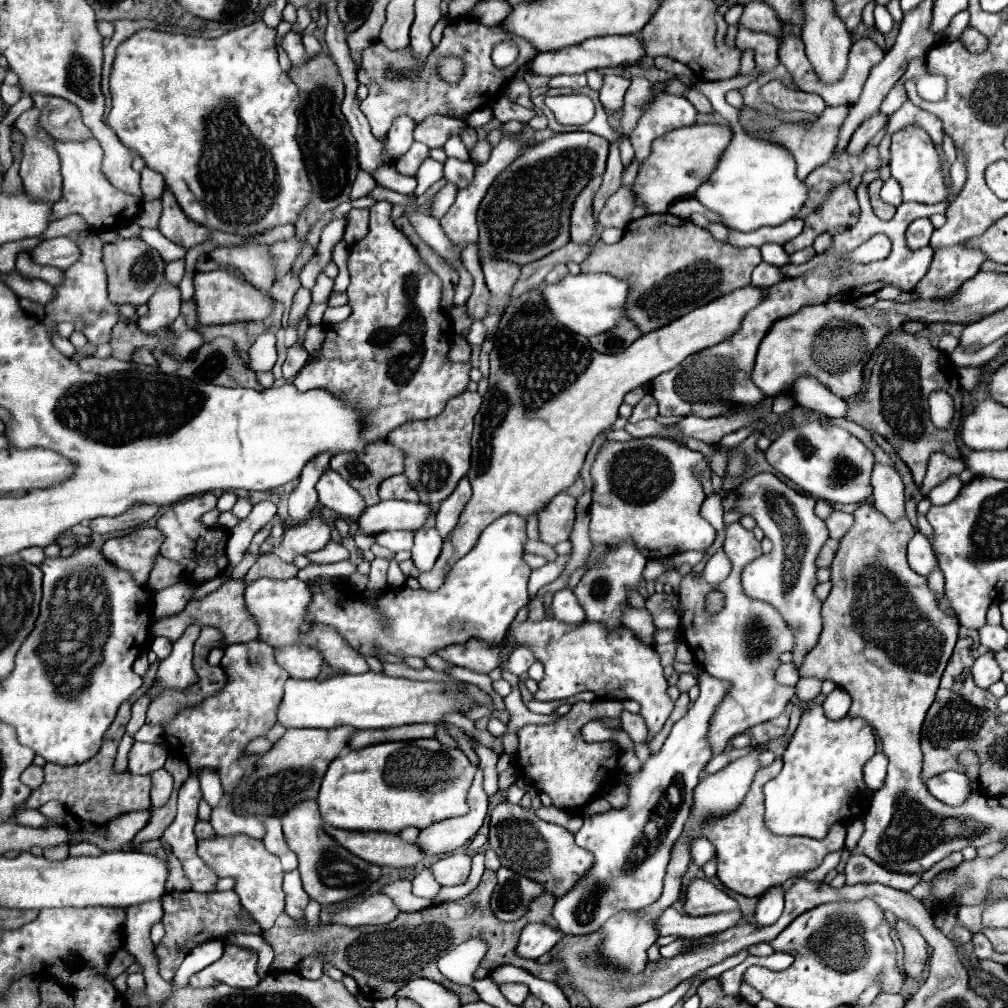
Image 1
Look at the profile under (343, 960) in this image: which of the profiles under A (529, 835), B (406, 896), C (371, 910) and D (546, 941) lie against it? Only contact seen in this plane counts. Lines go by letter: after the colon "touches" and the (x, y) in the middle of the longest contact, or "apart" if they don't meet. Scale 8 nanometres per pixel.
A: touches (551, 893)
B: touches (417, 910)
C: touches (366, 925)
D: touches (519, 936)

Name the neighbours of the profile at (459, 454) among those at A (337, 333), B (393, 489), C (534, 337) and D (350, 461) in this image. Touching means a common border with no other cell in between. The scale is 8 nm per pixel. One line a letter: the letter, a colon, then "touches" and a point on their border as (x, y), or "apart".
A: touches (430, 417)
B: touches (411, 486)
C: touches (471, 435)
D: touches (399, 449)

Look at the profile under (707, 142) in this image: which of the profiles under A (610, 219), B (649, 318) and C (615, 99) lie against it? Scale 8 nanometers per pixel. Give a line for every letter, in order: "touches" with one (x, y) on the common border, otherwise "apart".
A: touches (635, 195)
B: touches (657, 213)
C: apart

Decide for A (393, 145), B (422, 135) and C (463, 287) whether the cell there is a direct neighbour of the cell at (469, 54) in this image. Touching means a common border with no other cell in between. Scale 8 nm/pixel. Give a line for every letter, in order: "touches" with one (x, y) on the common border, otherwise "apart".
A: touches (396, 117)
B: touches (439, 114)
C: apart

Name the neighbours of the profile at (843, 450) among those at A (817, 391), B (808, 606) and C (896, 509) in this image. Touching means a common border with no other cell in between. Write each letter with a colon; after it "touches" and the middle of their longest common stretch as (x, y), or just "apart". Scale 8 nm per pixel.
A: touches (822, 413)
B: touches (810, 495)
C: touches (870, 481)

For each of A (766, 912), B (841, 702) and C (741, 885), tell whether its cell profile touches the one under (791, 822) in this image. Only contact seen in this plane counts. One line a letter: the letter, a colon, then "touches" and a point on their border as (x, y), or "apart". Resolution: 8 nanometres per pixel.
A: apart
B: touches (829, 717)
C: touches (788, 835)

